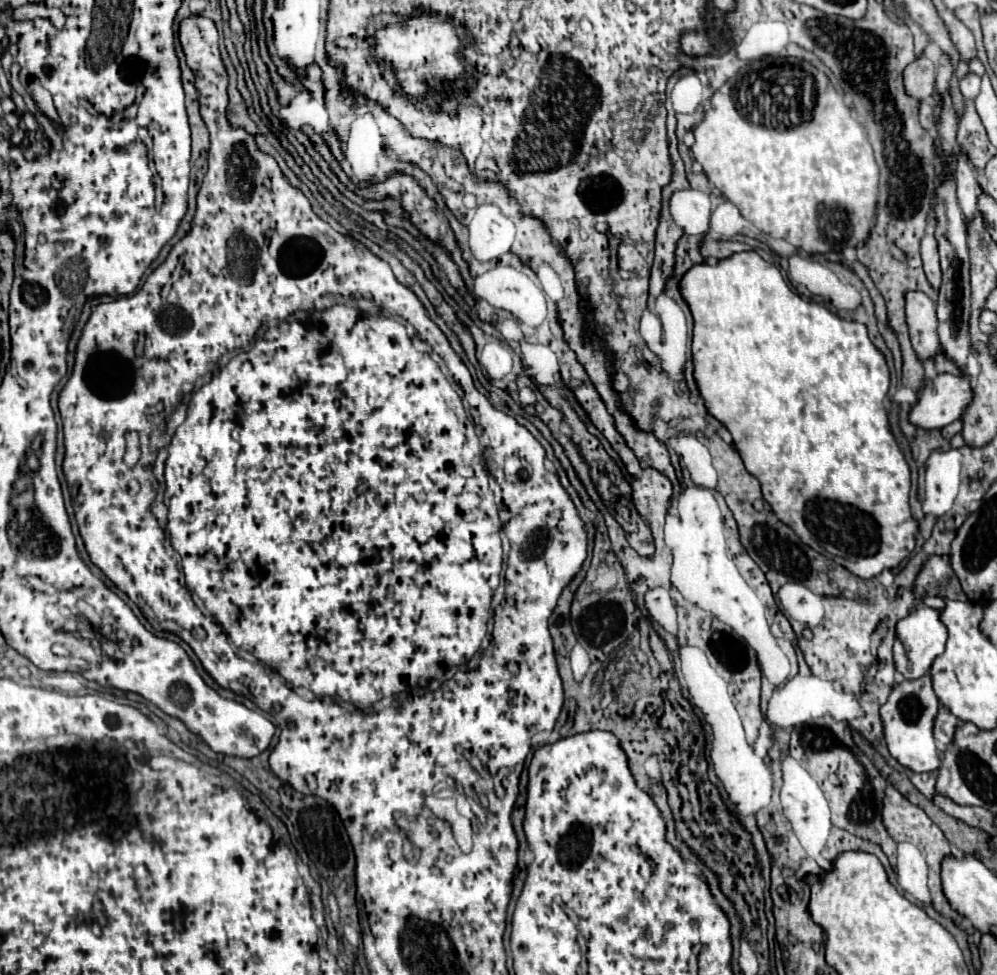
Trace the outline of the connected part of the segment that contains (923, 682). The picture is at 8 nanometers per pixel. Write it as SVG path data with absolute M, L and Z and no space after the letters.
M926 674L916 680L902 680L892 688L888 702L880 708L884 736L890 754L906 768L914 772L932 772L940 768L942 752L936 748L934 720L940 710L940 700L932 688L932 676Z

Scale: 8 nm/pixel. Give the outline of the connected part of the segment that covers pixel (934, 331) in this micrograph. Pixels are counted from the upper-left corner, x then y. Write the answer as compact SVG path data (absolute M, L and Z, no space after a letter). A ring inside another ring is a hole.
M922 292L906 294L906 322L910 328L912 348L920 360L934 360L934 356L942 352L938 340L938 318L936 318L936 302L930 300Z

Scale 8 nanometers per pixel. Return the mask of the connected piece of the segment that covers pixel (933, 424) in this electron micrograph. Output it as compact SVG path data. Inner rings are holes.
M938 374L934 380L926 380L922 396L910 412L910 422L926 430L944 428L958 420L972 400L974 388L966 378Z

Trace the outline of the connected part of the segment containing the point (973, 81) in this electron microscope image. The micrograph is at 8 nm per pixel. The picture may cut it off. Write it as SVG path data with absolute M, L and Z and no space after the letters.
M968 72L960 80L960 92L964 94L964 98L976 98L980 92L980 76L976 76L974 72Z

